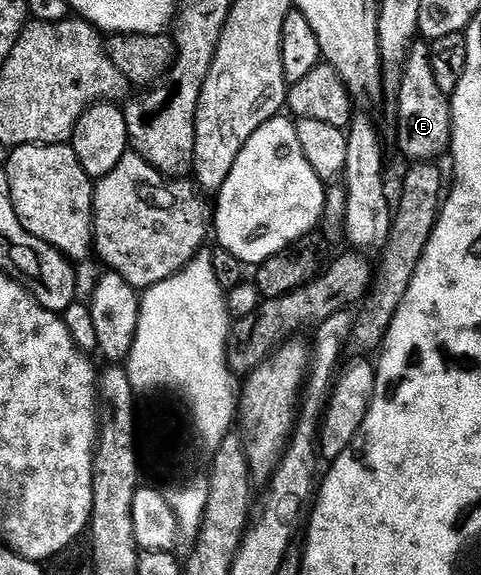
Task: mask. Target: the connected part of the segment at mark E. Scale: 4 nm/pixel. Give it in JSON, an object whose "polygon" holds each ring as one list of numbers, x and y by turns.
{"polygon":[[415,43,403,67,403,79,398,101,398,145,410,163,434,163,437,157,447,156,454,136,454,121,450,117,451,98,440,91,433,71,431,46]]}

